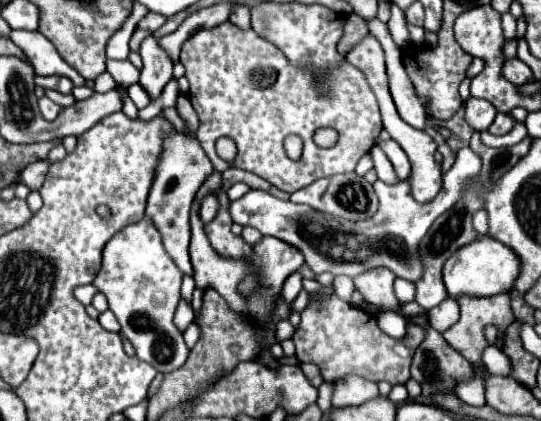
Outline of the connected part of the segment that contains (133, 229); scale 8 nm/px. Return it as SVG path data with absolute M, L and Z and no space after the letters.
M148 218L126 226L108 240L102 252L102 268L94 278L94 286L108 298L110 310L122 326L122 334L132 342L136 356L162 374L182 368L190 354L182 332L174 324L180 284L182 272L164 252L162 238Z

